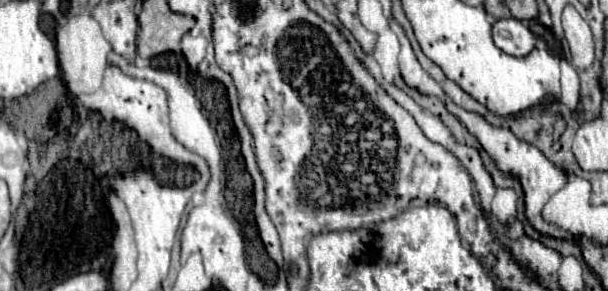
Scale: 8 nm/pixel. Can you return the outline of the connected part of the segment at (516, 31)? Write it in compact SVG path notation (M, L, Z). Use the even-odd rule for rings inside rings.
M500 18L492 24L494 44L510 56L526 56L534 46L534 34L522 20L516 18Z

